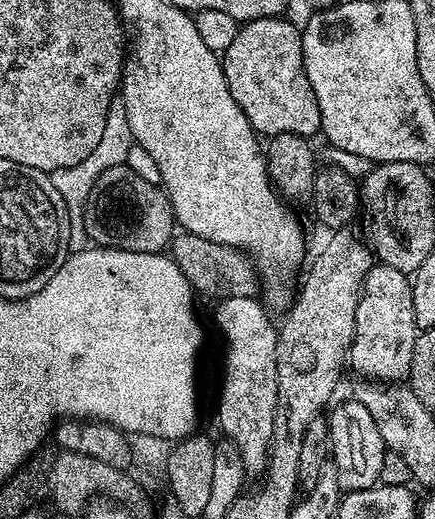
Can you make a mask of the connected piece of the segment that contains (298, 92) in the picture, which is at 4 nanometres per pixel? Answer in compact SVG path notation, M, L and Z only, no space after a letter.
M287 17L254 19L242 24L237 37L233 37L233 45L221 52L221 58L229 93L233 93L233 101L241 105L241 113L249 117L249 125L256 133L263 137L277 133L293 133L304 137L320 134L321 109L303 64L303 32L298 26L294 27Z

